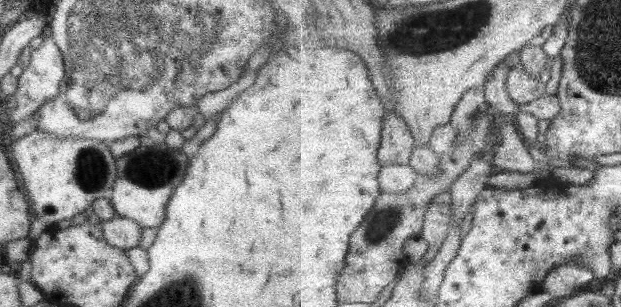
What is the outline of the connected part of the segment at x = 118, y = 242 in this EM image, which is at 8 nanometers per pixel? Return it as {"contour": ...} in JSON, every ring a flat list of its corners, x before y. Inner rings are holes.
{"contour":[[116,215,112,220,103,221,101,224,104,238,115,248,135,248,142,240,143,228,133,220]]}

